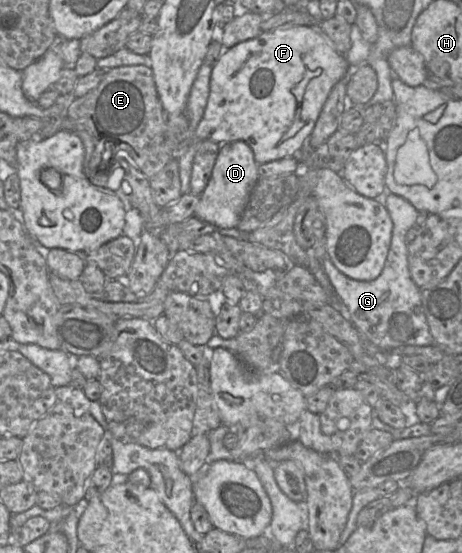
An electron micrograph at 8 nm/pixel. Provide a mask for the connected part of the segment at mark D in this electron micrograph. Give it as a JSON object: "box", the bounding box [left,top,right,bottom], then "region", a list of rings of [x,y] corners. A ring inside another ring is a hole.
{"box":[194,141,259,228],"region":[[[234,141],[220,145],[211,177],[199,197],[194,216],[217,228],[236,228],[259,178],[258,164],[246,142]]]}

